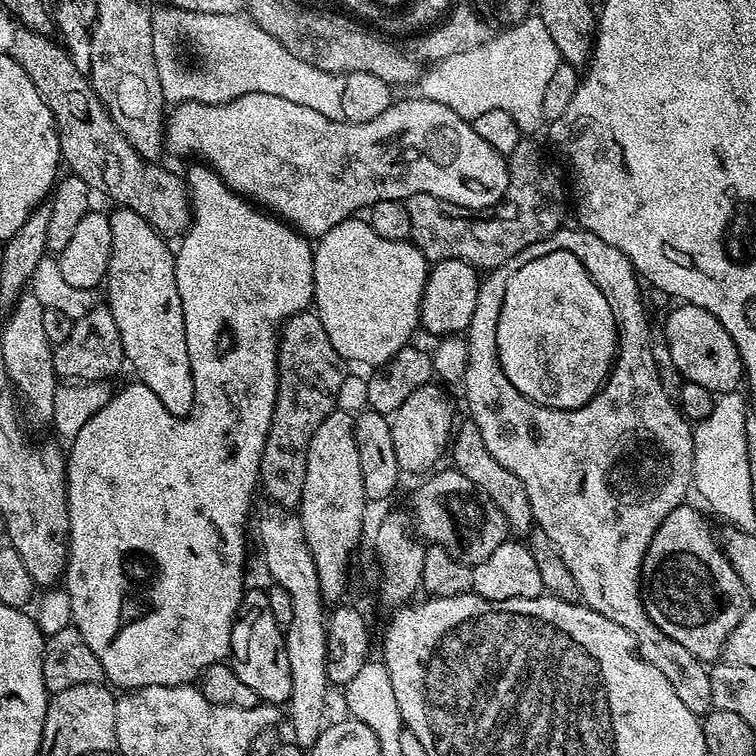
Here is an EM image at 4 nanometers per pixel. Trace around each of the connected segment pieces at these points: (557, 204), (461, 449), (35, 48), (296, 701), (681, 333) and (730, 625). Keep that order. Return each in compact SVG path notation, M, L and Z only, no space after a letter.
M521 138L518 146L514 146L510 157L510 175L508 191L503 200L492 208L477 210L463 208L454 202L446 202L442 198L434 198L434 194L414 194L406 201L410 210L411 243L429 260L461 260L477 270L500 268L510 258L517 256L522 250L534 246L534 242L542 242L548 236L559 233L564 220L564 184L558 173L552 169L544 152L532 141L532 138Z
M464 418L464 421L461 419L455 425L450 441L450 456L451 454L451 467L455 471L461 472L466 478L470 478L470 482L474 482L474 486L478 486L481 494L492 500L494 506L498 506L498 510L502 510L509 529L517 537L527 537L534 527L534 521L530 498L526 498L526 486L522 486L522 482L518 482L518 478L514 478L514 474L510 474L510 470L506 470L506 466L502 466L502 462L498 462L498 458L494 458L494 454L490 454L486 442L482 438L482 430L478 430L478 426L471 418Z
M20 28L13 34L12 41L6 45L6 51L14 58L14 62L18 62L18 66L22 66L22 70L26 70L30 82L34 82L38 94L42 94L56 123L56 133L60 139L60 155L66 168L68 164L67 171L71 175L82 178L82 182L86 182L88 187L97 193L105 192L110 199L116 200L112 202L117 205L134 210L142 218L146 218L148 225L161 236L165 238L183 237L192 222L192 201L188 194L185 177L175 176L170 169L163 168L163 163L146 162L138 154L138 150L134 150L134 146L126 142L118 126L114 126L106 106L96 97L96 91L92 89L85 73L80 72L74 66L74 62L70 62L64 45L53 39L51 35Z
M264 502L260 508L260 517L257 520L255 517L254 528L255 524L260 531L260 544L264 547L264 564L272 575L271 583L282 586L286 594L290 594L294 609L294 618L284 633L286 654L290 657L290 699L286 705L286 720L292 723L295 743L307 750L318 742L326 727L324 707L328 704L330 691L326 674L326 601L318 586L318 570L314 566L314 558L304 537L299 515L278 504Z
M683 302L675 306L677 308L673 307L664 320L662 338L668 343L670 358L674 358L674 366L678 366L681 377L687 383L706 386L713 394L737 391L742 384L744 363L740 361L734 338L730 338L722 322L704 308Z
M688 502L679 504L674 510L670 510L670 514L666 514L666 518L662 518L662 526L658 526L658 530L654 534L654 538L644 555L644 565L640 571L640 597L644 600L646 614L650 614L654 626L658 626L658 630L662 630L662 634L674 638L674 642L682 642L682 646L686 646L686 650L690 650L690 654L694 654L700 660L716 662L721 659L724 643L730 634L730 630L734 630L734 626L738 626L742 614L748 611L750 605L748 603L748 595L746 594L746 586L742 586L742 578L738 578L738 574L734 574L734 566L730 566L724 549L720 547L717 533L714 531L714 528L712 532L707 518L698 509L691 508L690 505L691 503Z

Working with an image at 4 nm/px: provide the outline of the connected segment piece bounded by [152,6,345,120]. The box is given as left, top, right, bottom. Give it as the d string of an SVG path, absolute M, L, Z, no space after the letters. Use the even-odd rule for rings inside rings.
M160 6L153 11L152 29L158 78L169 105L175 106L186 100L222 105L248 93L262 93L289 99L328 118L344 120L343 77L339 73L318 70L294 57L273 35L267 34L245 15L196 13ZM180 40L200 59L200 68L180 65L176 57Z

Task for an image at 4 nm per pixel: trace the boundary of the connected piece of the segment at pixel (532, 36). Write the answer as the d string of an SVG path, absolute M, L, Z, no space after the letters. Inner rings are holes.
M529 14L518 24L505 27L505 32L497 31L491 40L474 46L474 50L466 50L466 54L454 54L450 58L433 63L432 68L423 73L418 81L419 95L426 100L440 102L442 106L450 106L450 110L459 112L465 118L478 114L486 114L486 110L506 110L514 122L518 122L521 133L532 134L539 124L545 123L542 114L542 97L546 86L561 64L558 46L554 46L554 38L550 38L550 30L546 30L546 22L542 22L539 14Z

